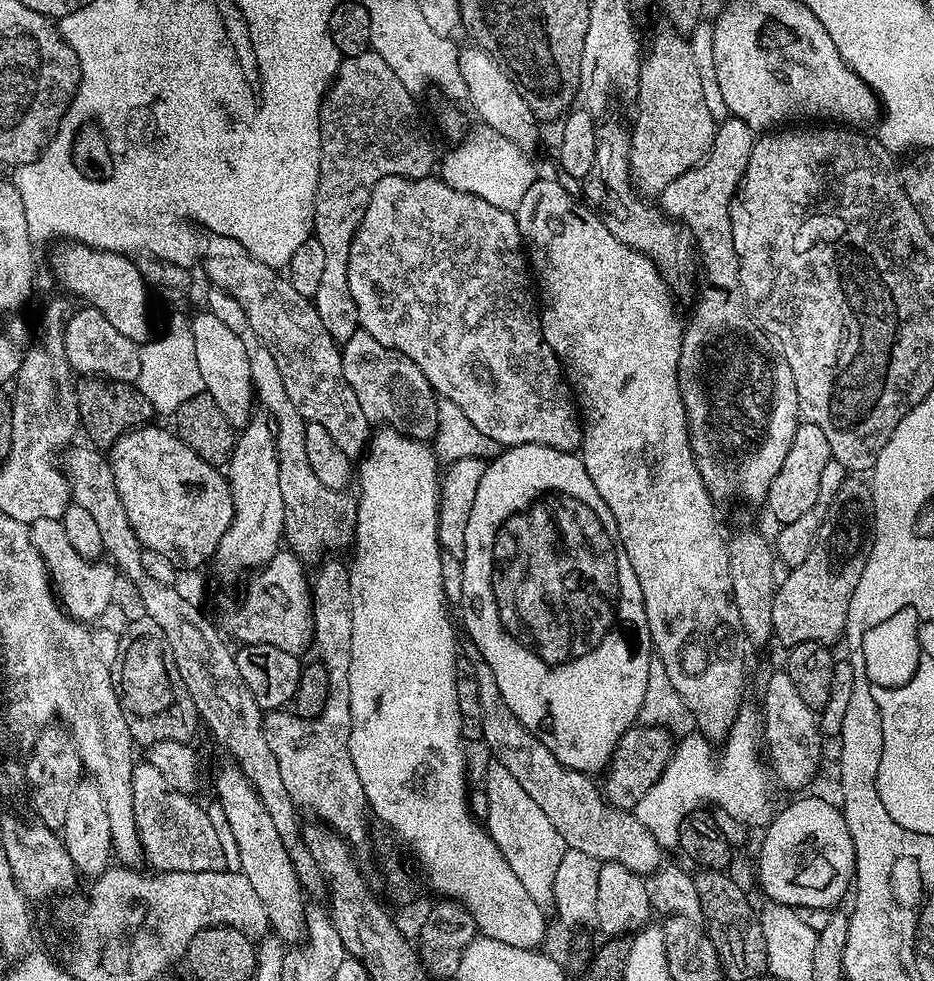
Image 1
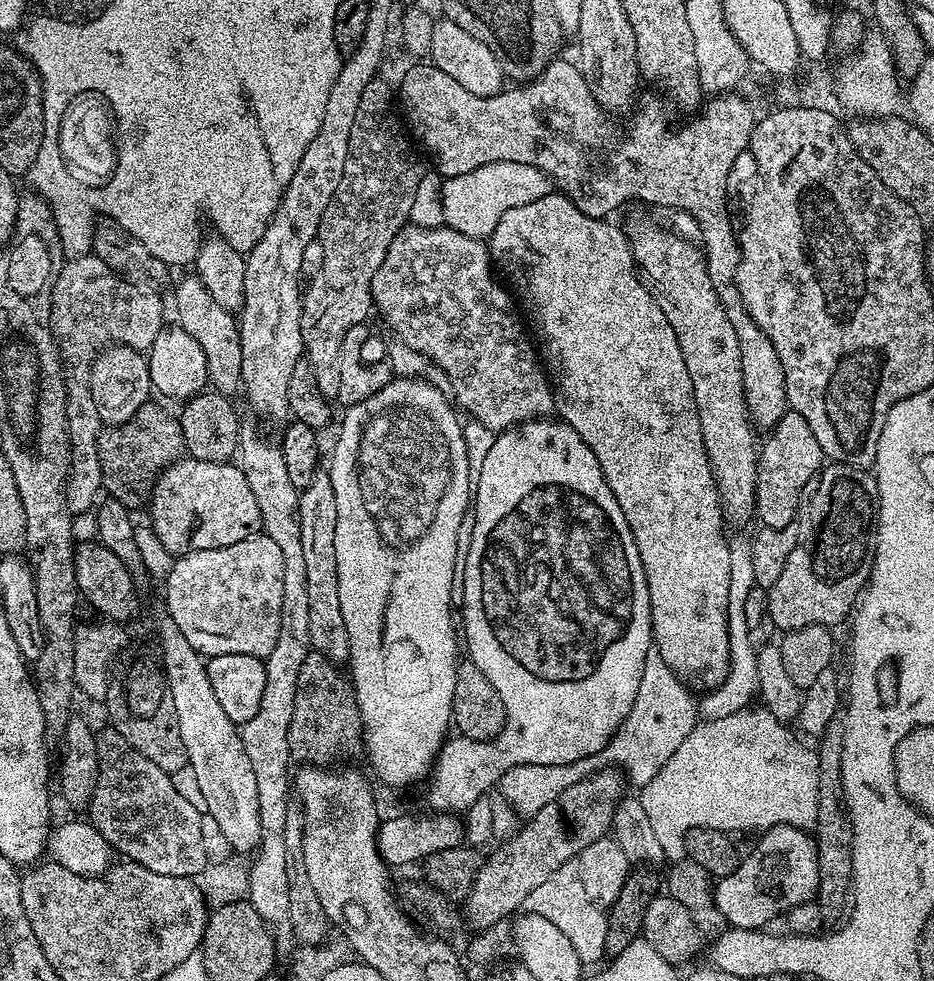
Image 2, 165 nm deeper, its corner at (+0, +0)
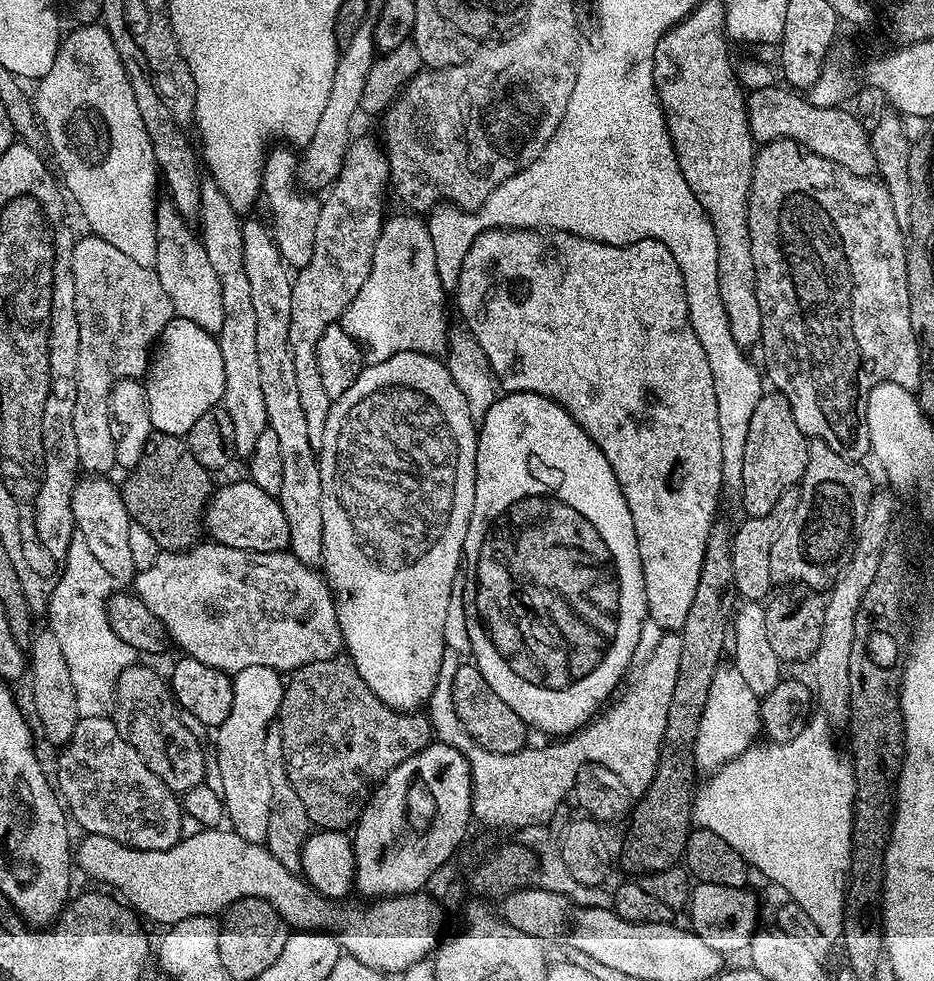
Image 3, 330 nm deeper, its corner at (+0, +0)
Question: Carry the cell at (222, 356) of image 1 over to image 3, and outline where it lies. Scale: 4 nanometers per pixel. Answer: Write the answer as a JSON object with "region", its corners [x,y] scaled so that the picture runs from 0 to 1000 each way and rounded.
{"region":[[[171,206],[167,210],[167,267],[165,275],[173,287],[173,296],[182,300],[184,317],[188,322],[216,332],[216,336],[234,340],[238,336],[238,292],[233,279],[221,263],[218,248],[183,206]]]}

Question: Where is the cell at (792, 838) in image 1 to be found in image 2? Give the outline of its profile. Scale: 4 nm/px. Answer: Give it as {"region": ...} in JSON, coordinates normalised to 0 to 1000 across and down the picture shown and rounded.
{"region":[[[834,840],[821,845],[810,856],[814,857],[806,862],[805,870],[802,873],[798,872],[781,893],[770,894],[764,901],[769,928],[773,932],[776,943],[786,946],[817,947],[825,938],[831,938],[834,934],[836,937],[847,926],[866,920],[874,912],[876,903],[874,857],[862,845]]]}

